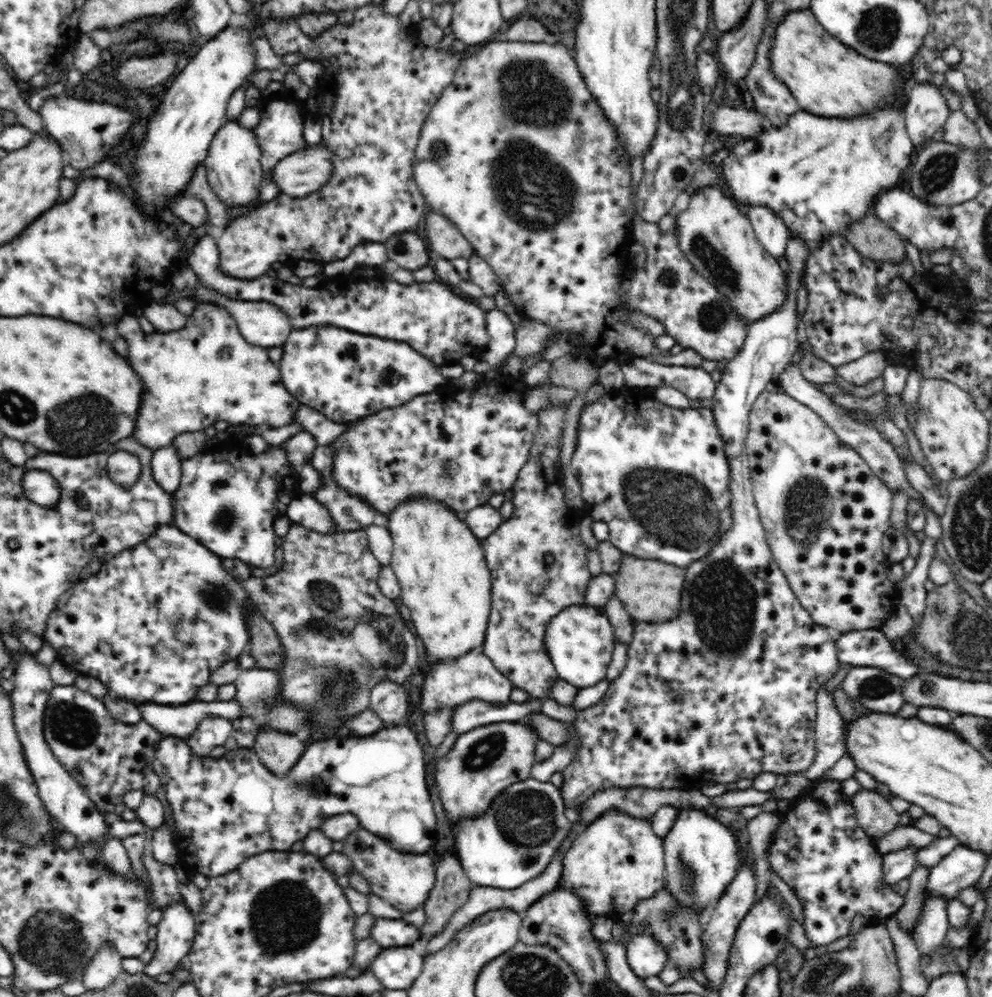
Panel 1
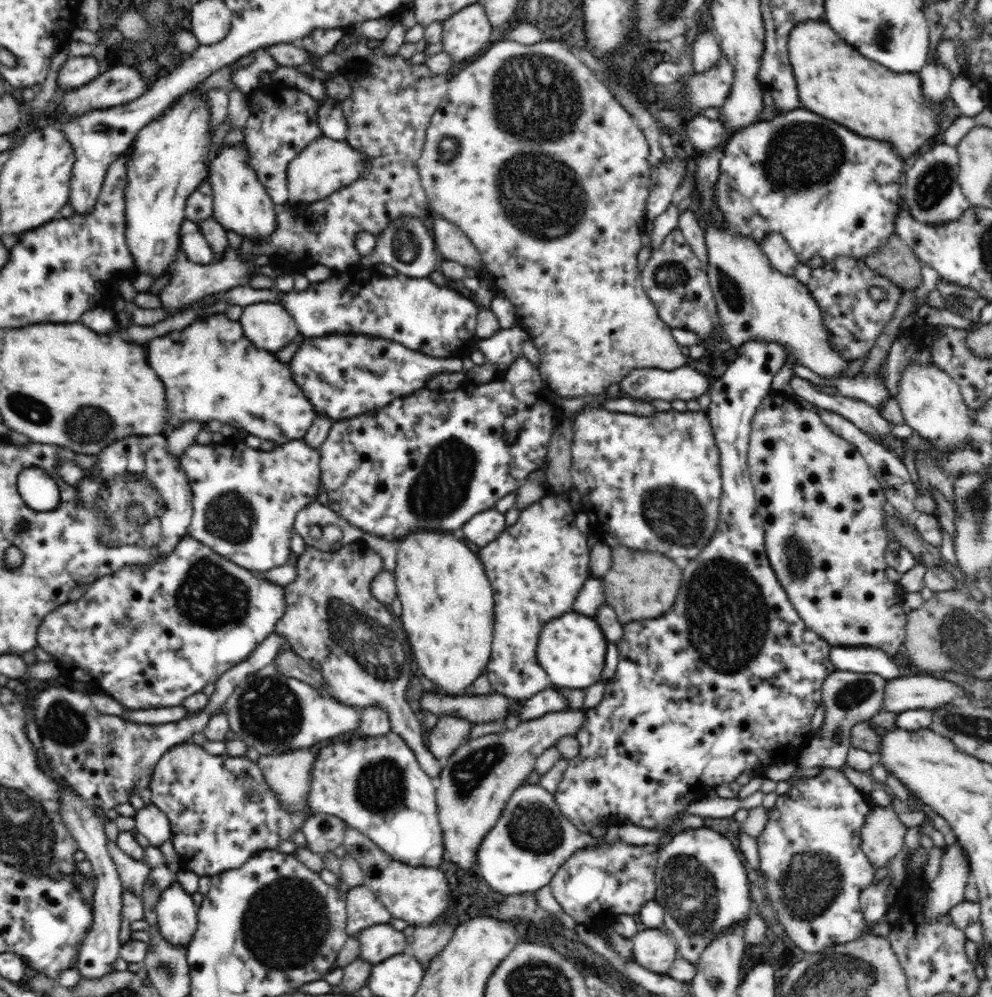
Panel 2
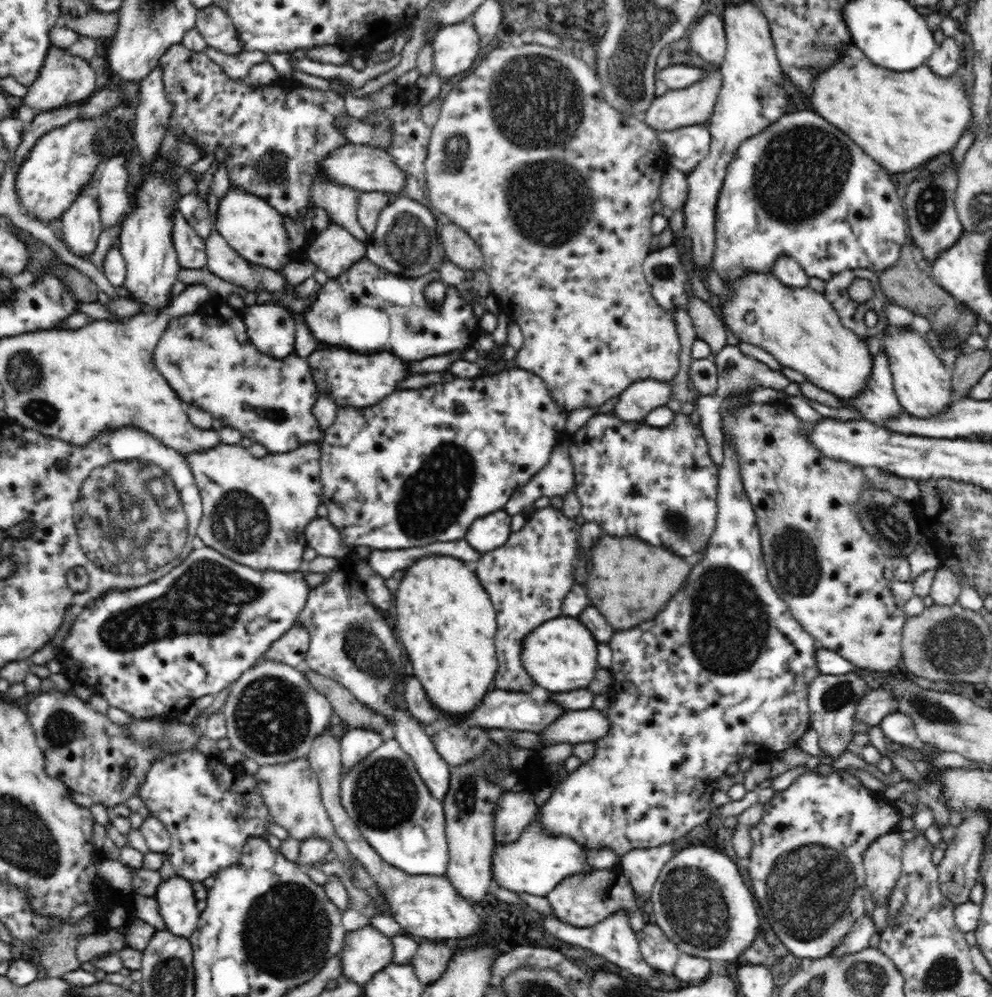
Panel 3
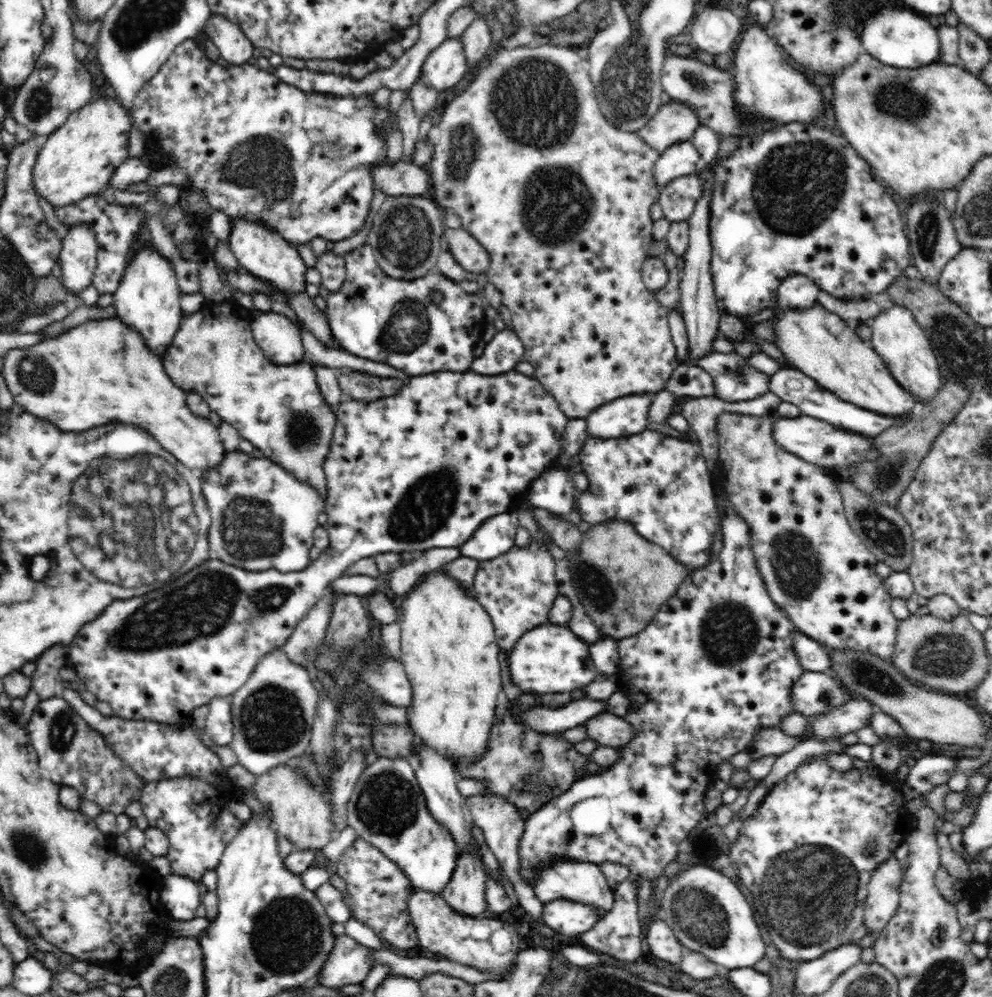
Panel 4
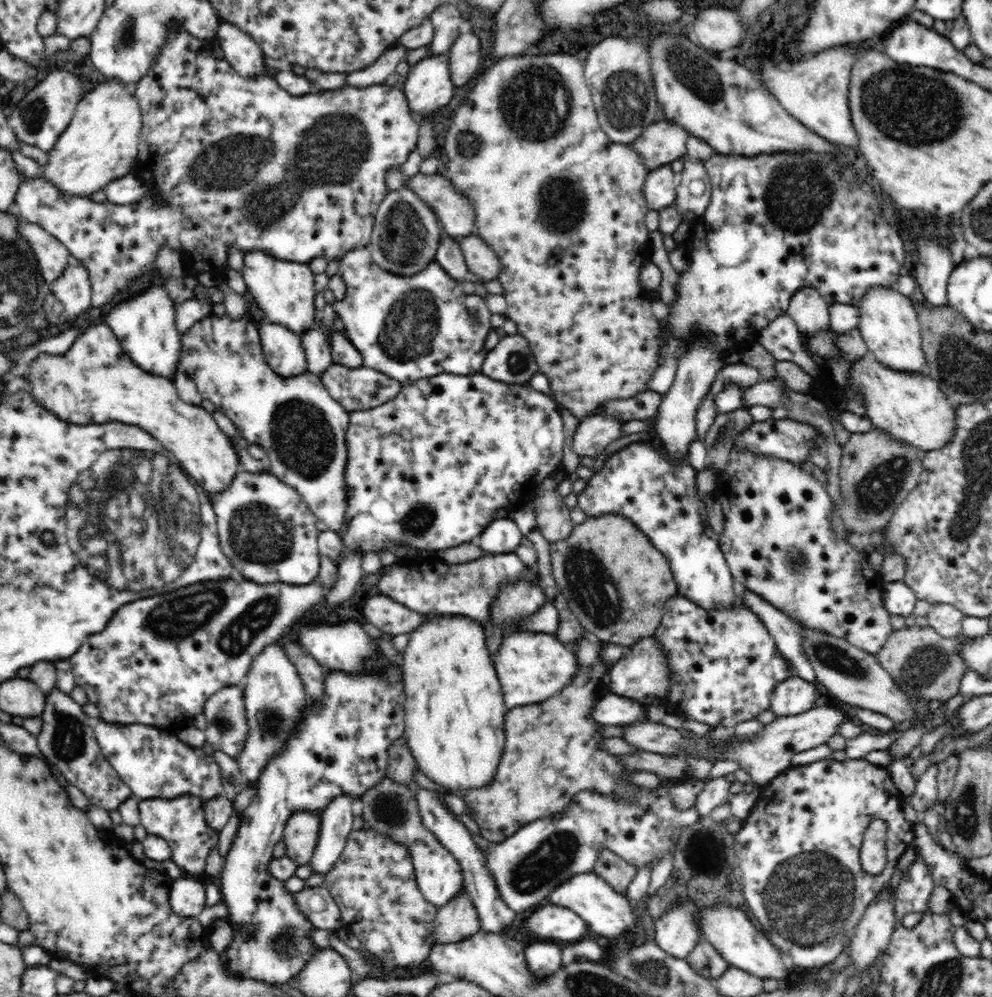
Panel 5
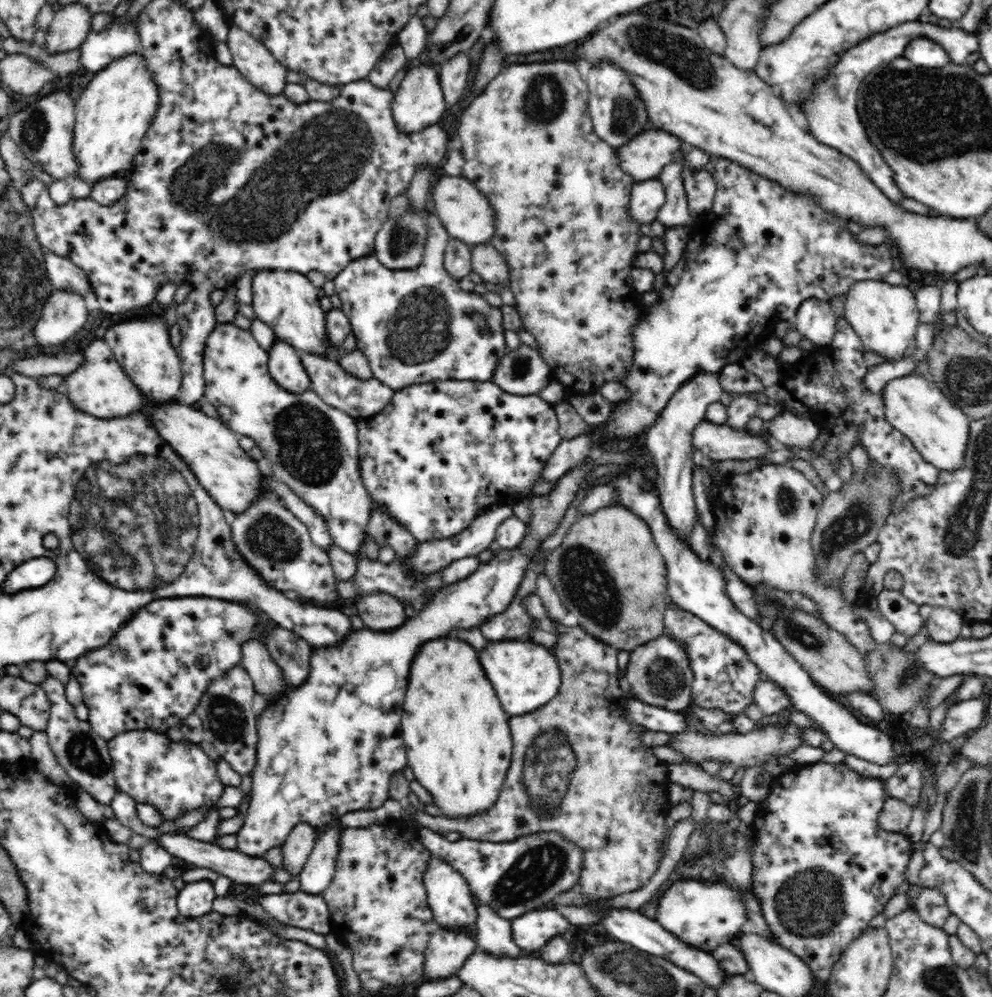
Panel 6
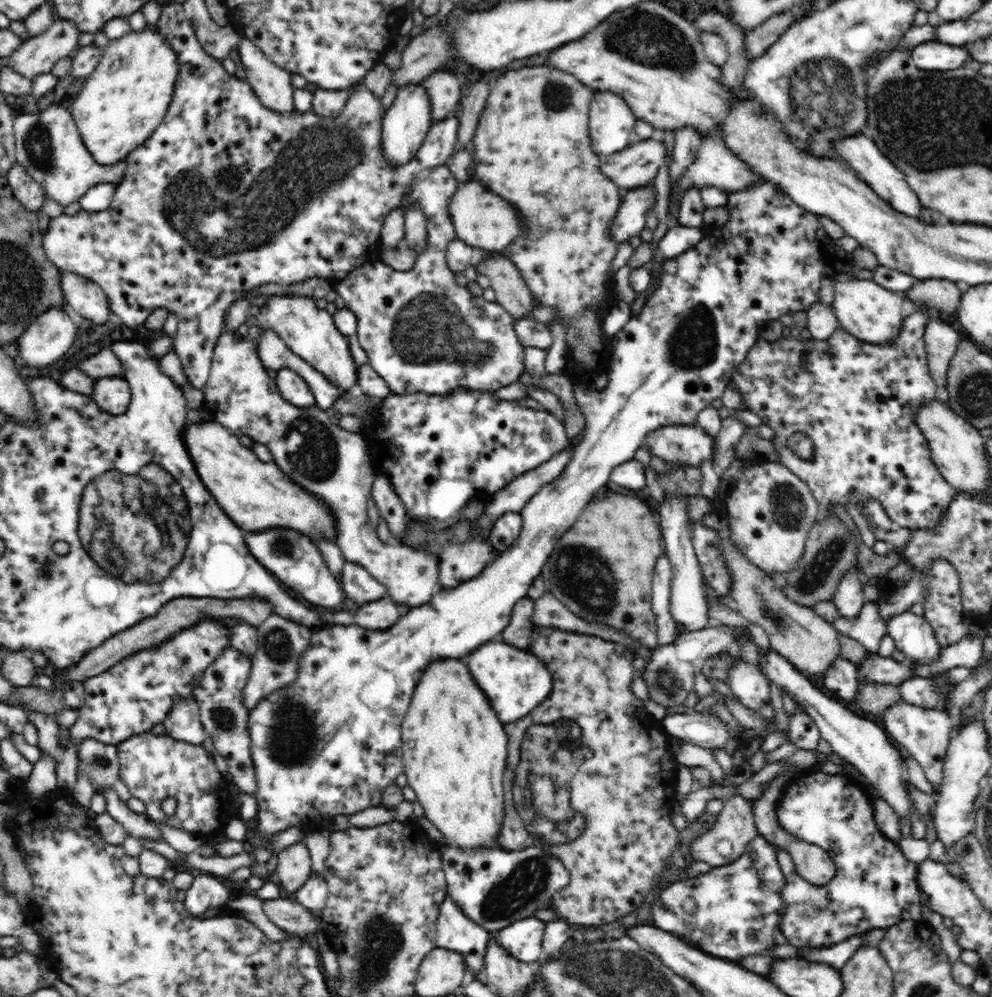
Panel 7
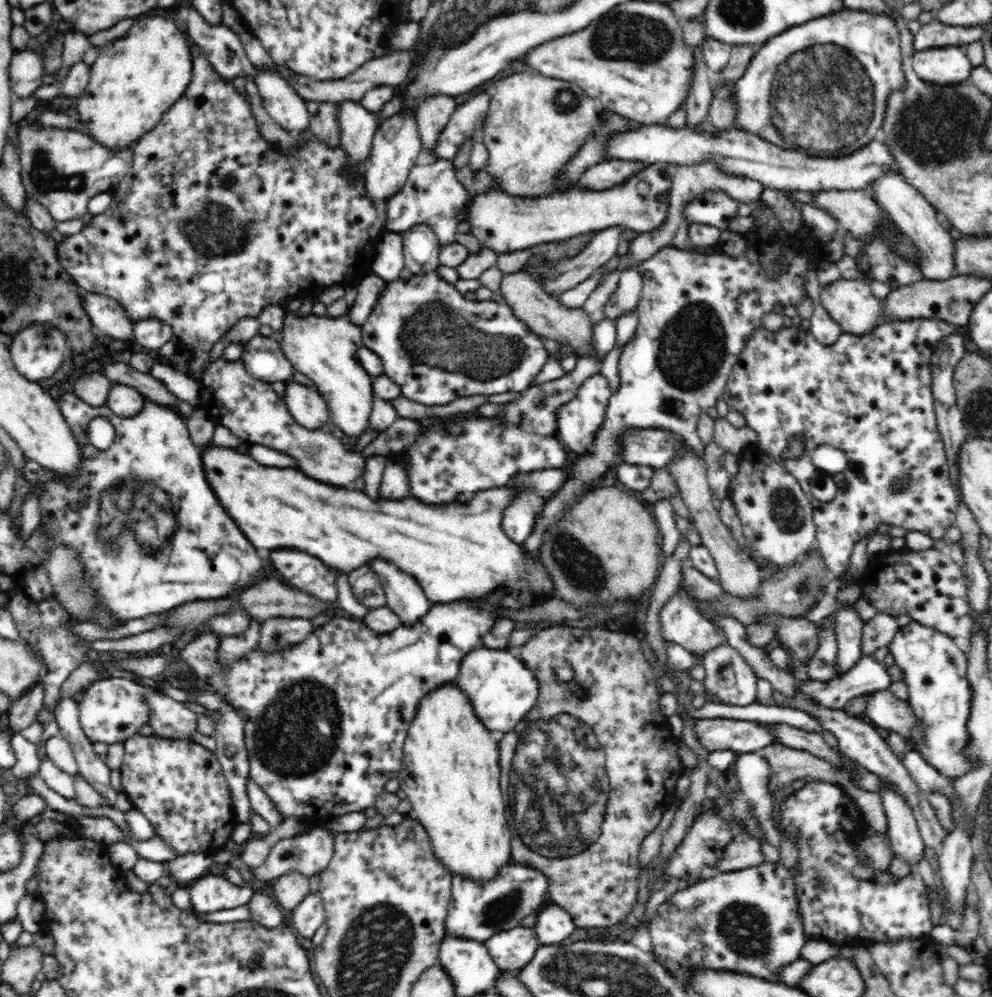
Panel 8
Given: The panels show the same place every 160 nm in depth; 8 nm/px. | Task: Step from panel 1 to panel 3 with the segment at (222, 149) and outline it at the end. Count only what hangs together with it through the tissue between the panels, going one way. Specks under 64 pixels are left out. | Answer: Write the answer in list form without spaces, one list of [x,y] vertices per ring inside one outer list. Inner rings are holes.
[[[231,186],[230,191],[219,202],[215,224],[226,242],[249,263],[263,265],[275,271],[280,271],[281,267],[290,264],[291,249],[283,216],[272,207],[272,204],[256,197],[256,194]]]

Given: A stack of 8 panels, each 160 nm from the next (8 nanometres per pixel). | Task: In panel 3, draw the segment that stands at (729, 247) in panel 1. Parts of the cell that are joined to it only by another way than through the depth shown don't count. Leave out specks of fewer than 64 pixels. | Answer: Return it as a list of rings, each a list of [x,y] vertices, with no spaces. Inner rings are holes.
[[[746,272],[736,282],[724,282],[731,299],[721,303],[725,325],[740,342],[748,342],[766,350],[781,363],[783,367],[797,370],[816,386],[835,394],[838,398],[860,397],[866,390],[868,378],[872,374],[873,356],[866,345],[854,331],[844,327],[840,315],[828,302],[824,294],[820,294],[809,286],[792,288],[778,280],[773,273]]]

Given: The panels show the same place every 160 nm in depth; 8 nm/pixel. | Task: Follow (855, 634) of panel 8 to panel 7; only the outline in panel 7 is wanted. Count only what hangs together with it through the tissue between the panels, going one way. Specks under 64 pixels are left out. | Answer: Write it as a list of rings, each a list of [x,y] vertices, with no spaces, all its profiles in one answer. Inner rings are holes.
[[[917,311],[903,318],[902,326],[899,333],[892,338],[891,341],[873,345],[868,342],[861,341],[859,338],[852,336],[843,328],[839,327],[826,340],[818,340],[812,337],[811,339],[798,339],[793,337],[780,337],[775,341],[767,340],[762,334],[757,339],[756,344],[748,351],[747,357],[735,368],[732,373],[731,380],[735,384],[735,389],[741,394],[746,404],[746,409],[758,416],[760,421],[764,422],[765,426],[770,427],[774,431],[774,440],[772,445],[778,452],[778,461],[784,467],[788,468],[800,480],[804,481],[808,488],[812,491],[812,496],[817,500],[817,503],[822,507],[834,506],[834,504],[846,504],[851,502],[856,504],[864,504],[873,498],[882,504],[884,510],[888,513],[890,520],[895,522],[897,527],[909,528],[912,530],[924,530],[936,526],[940,522],[940,518],[944,516],[944,510],[950,506],[954,492],[956,489],[948,485],[948,482],[942,477],[940,470],[932,461],[932,451],[929,451],[928,440],[924,434],[917,428],[915,421],[915,413],[923,406],[923,404],[932,403],[936,398],[936,383],[935,379],[929,374],[927,352],[925,349],[924,330],[926,330],[926,322],[928,315],[923,311]],[[794,433],[804,433],[814,444],[813,453],[807,460],[803,460],[788,448],[787,440]],[[852,565],[842,576],[833,594],[833,602],[837,608],[837,616],[856,618],[860,608],[868,600],[863,593],[864,577],[858,574],[857,565]]]

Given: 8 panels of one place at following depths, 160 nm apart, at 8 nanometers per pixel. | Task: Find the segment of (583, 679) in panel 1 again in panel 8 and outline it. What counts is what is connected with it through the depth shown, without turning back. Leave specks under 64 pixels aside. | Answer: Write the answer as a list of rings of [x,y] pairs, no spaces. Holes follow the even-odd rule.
[[[480,647],[478,650],[471,650],[463,658],[455,682],[470,699],[476,718],[496,737],[522,725],[524,716],[536,704],[539,695],[536,675],[514,651],[508,649]]]

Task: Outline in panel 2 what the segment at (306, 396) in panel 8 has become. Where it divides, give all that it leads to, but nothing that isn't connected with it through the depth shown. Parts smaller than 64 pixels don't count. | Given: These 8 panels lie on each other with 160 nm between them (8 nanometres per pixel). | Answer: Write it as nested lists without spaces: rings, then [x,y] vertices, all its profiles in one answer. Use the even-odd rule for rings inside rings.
[[[261,301],[244,306],[239,321],[244,336],[253,345],[273,354],[300,338],[297,324],[280,302]]]

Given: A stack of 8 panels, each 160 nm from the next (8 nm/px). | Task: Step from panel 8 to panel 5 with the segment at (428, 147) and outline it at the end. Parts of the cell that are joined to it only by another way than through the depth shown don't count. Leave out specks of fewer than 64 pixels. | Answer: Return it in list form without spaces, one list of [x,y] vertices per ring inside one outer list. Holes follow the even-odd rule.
[[[470,30],[460,34],[449,50],[450,74],[455,88],[460,88],[476,74],[480,66],[480,38]]]

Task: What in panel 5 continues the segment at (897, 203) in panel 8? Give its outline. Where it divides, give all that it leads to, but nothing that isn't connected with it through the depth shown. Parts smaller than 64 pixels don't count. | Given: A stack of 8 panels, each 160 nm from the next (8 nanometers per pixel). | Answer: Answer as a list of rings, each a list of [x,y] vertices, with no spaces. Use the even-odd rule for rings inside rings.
[[[856,44],[842,45],[822,51],[818,55],[808,56],[789,66],[774,64],[770,57],[761,55],[762,69],[755,72],[762,85],[776,96],[776,100],[796,117],[806,128],[812,130],[831,143],[858,150],[858,133],[852,125],[850,107],[848,107],[848,86],[852,66],[860,59],[865,50]]]

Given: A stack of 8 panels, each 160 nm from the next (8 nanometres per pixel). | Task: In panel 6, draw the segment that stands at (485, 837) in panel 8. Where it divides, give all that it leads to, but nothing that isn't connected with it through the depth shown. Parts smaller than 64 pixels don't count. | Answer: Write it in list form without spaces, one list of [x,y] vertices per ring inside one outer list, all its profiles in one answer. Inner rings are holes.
[[[446,636],[446,638],[434,638],[434,640],[430,640],[430,642],[424,642],[424,644],[420,646],[420,650],[416,652],[416,656],[412,658],[412,664],[410,664],[409,682],[408,686],[406,686],[403,709],[404,714],[401,718],[401,734],[407,754],[407,766],[412,768],[415,774],[415,780],[431,794],[433,803],[442,811],[441,816],[448,818],[466,818],[466,816],[480,814],[480,812],[488,810],[490,806],[494,806],[494,802],[498,800],[498,794],[500,794],[500,790],[502,790],[506,773],[511,764],[513,750],[509,727],[509,719],[511,716],[503,709],[492,683],[488,681],[488,677],[486,677],[483,666],[479,661],[479,652],[476,652],[466,641],[449,636]]]

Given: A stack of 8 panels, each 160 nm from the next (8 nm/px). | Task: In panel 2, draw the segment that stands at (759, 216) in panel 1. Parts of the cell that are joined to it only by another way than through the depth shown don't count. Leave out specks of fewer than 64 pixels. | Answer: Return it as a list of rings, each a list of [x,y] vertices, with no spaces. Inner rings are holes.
[[[770,232],[768,236],[764,236],[760,245],[776,270],[794,277],[794,270],[799,263],[798,257],[788,241],[779,232]]]

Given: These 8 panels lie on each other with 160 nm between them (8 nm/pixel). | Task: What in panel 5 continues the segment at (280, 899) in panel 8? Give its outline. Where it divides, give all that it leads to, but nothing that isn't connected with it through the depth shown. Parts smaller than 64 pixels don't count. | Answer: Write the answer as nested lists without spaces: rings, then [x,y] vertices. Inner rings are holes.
[[[310,810],[294,812],[284,826],[286,855],[298,866],[307,864],[319,837],[321,815]]]

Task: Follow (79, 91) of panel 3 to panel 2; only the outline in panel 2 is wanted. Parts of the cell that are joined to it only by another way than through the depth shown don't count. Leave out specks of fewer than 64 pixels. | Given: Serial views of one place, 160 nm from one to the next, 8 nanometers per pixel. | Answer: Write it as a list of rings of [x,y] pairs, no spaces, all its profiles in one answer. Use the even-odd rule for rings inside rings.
[[[92,56],[70,57],[60,68],[57,86],[62,93],[86,86],[100,75],[98,62]]]

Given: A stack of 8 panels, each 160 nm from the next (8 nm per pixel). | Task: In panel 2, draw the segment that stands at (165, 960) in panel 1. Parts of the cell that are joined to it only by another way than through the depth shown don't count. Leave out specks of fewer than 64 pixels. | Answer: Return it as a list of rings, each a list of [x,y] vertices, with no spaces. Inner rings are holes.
[[[174,882],[160,894],[156,906],[160,933],[173,946],[188,946],[196,932],[198,907],[181,884]]]

